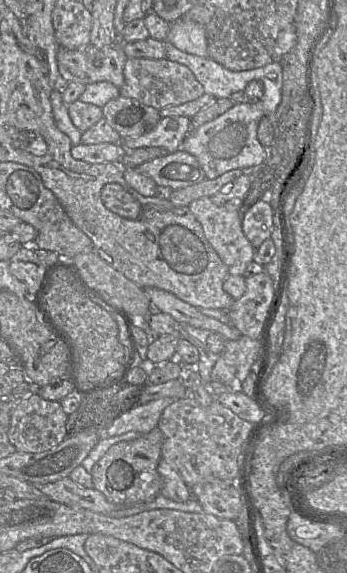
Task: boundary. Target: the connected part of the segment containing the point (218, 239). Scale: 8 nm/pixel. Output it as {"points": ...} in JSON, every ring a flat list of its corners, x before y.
{"points":[[201,197,189,204,191,213,200,223,205,238,227,266,230,275,244,275,247,266,253,261,256,249,243,233,241,214,237,210,227,210,215,205,210,197]]}

